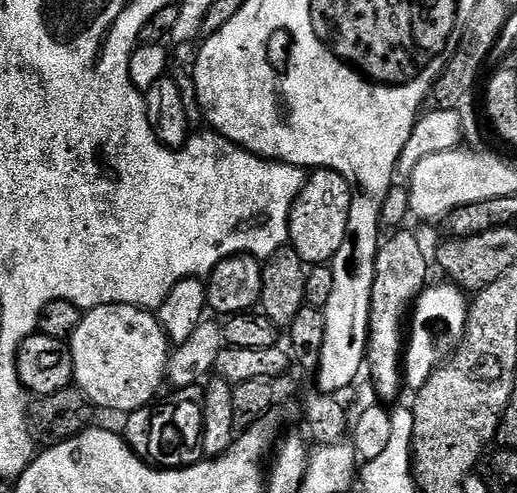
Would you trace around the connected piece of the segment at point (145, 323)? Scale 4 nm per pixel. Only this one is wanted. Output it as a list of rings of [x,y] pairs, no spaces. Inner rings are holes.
[[[100,304],[82,313],[77,330],[69,338],[71,361],[75,371],[74,383],[96,409],[132,414],[146,409],[146,404],[165,384],[169,359],[169,341],[154,315],[132,304]]]

